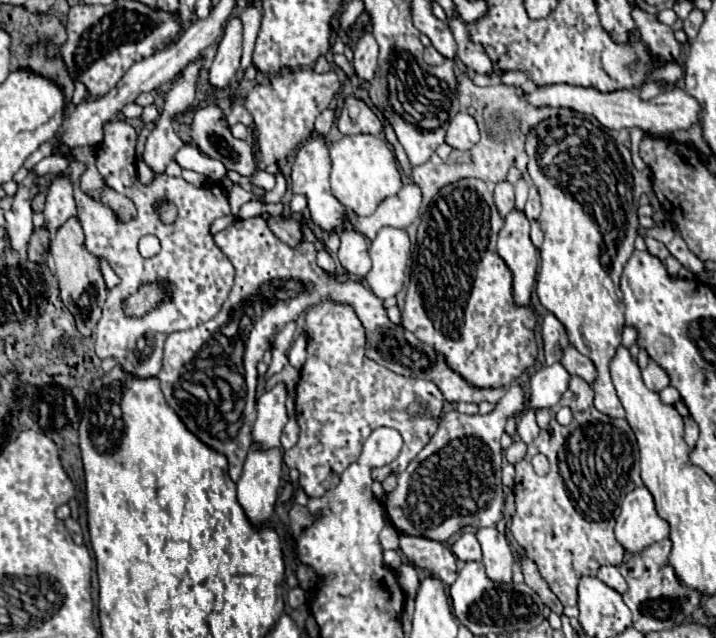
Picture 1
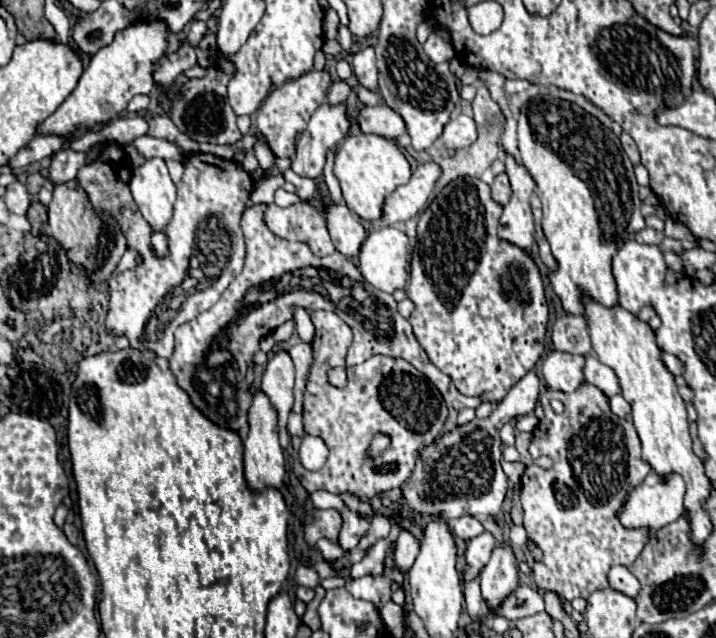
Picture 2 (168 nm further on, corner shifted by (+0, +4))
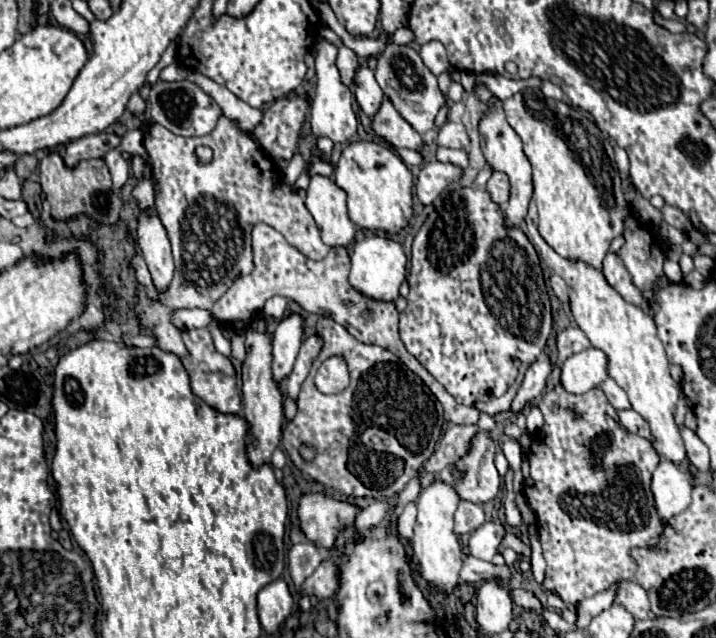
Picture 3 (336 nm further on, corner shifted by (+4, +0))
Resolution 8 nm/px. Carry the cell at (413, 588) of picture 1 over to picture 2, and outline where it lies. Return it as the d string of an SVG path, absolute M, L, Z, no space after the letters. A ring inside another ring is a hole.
M402 528L400 536L398 536L398 548L394 552L394 560L402 572L408 572L410 566L414 564L414 560L418 556L418 546L420 546L418 538L410 530Z

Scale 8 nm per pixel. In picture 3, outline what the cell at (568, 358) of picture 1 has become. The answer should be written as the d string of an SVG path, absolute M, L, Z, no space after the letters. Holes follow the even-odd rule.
M606 378L602 384L600 384L600 390L606 394L608 402L616 408L616 410L622 410L622 408L630 408L630 402L628 402L628 396L626 392L612 380L612 378Z

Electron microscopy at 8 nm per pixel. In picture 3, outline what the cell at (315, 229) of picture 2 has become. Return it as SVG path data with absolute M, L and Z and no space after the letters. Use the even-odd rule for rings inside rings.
M226 116L218 122L218 128L210 132L210 136L202 138L182 138L172 134L170 130L162 128L160 124L152 124L144 136L144 148L152 159L152 178L156 180L156 208L162 216L162 224L168 232L168 238L172 242L174 252L174 264L176 272L170 282L170 286L158 294L156 300L148 298L146 288L136 288L136 306L134 316L146 332L150 332L156 338L156 346L164 352L172 352L176 356L186 354L186 346L182 344L180 330L172 324L172 312L182 308L212 308L212 304L226 292L226 288L232 284L232 280L238 274L252 272L252 250L250 250L250 232L256 222L266 222L274 226L286 242L294 248L298 248L304 256L310 260L322 260L328 254L328 246L322 244L320 232L314 224L314 218L304 206L304 192L292 190L290 186L280 184L276 166L270 162L270 158L252 142L250 134L240 132L234 122L230 122ZM208 144L214 150L214 158L208 164L202 164L196 156L196 146ZM186 270L200 270L200 284L192 282L192 278L186 274Z

